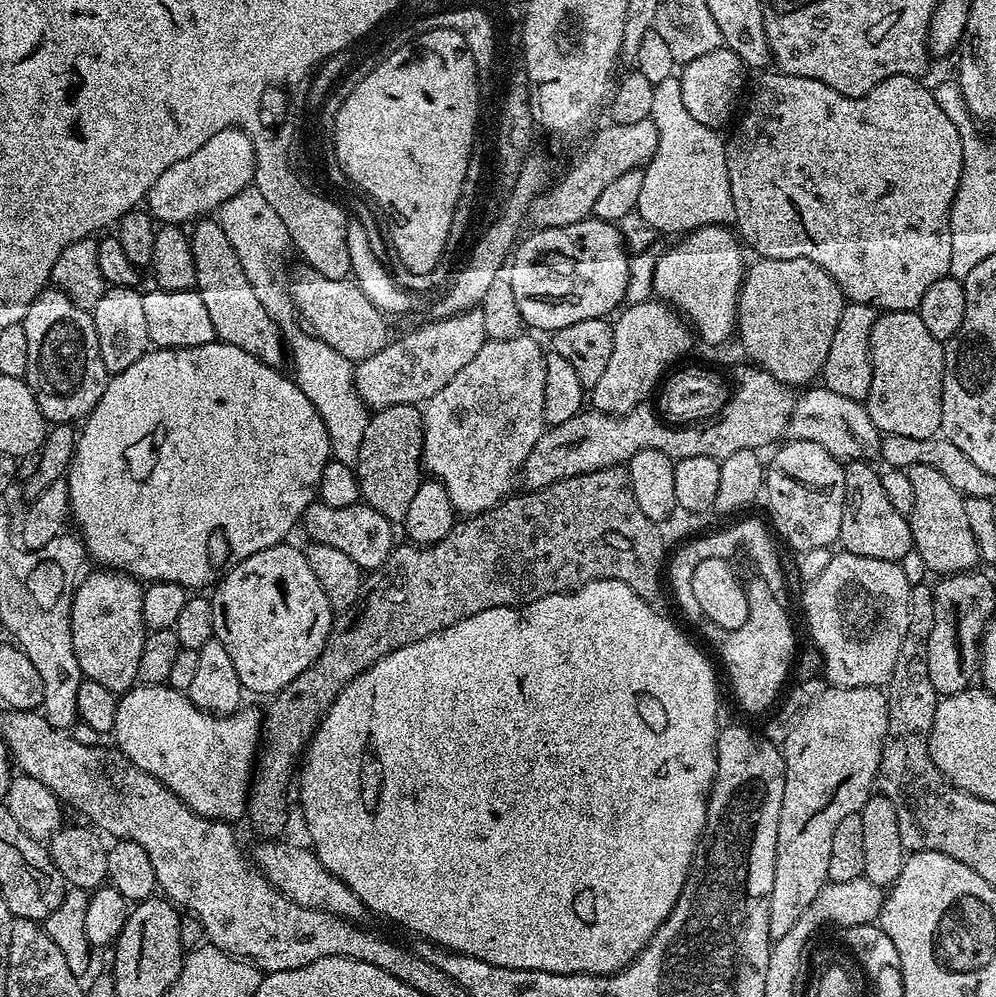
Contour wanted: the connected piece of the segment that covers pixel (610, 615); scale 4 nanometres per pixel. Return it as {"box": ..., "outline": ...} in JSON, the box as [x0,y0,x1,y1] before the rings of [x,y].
{"box":[298,580,716,976],"outline":[[[591,580],[572,592],[550,594],[546,598],[538,598],[519,608],[495,608],[482,610],[482,614],[470,614],[470,618],[462,618],[454,622],[454,626],[446,626],[418,642],[410,642],[374,662],[358,678],[354,678],[338,694],[338,698],[324,713],[321,721],[312,733],[303,753],[302,763],[298,768],[298,788],[300,784],[300,808],[304,811],[304,824],[308,827],[310,847],[316,856],[358,898],[372,913],[377,912],[396,924],[401,924],[408,932],[420,936],[425,941],[439,944],[449,952],[460,952],[464,956],[473,956],[482,962],[490,962],[503,968],[518,970],[538,970],[554,974],[582,974],[583,976],[609,976],[624,968],[641,948],[645,948],[650,938],[666,922],[666,918],[674,910],[678,898],[684,889],[696,847],[704,834],[704,814],[708,803],[708,794],[712,791],[712,779],[716,777],[716,672],[712,664],[663,616],[652,609],[649,601],[643,600],[626,582],[617,580]]]}

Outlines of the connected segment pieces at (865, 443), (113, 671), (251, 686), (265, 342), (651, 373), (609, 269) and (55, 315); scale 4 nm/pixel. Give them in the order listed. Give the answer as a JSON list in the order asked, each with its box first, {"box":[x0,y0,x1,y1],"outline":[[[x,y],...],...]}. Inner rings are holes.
[{"box":[787,386,882,462],"outline":[[[812,386],[805,392],[808,392],[805,396],[802,394],[797,397],[790,414],[787,435],[791,439],[818,442],[822,450],[841,462],[871,461],[879,453],[882,434],[876,429],[874,422],[870,422],[870,414],[861,401],[842,398],[842,394],[834,394],[834,390],[823,386]]]},{"box":[72,570,146,694],"outline":[[[96,570],[77,583],[72,594],[72,641],[74,655],[83,679],[99,682],[106,690],[123,694],[137,683],[138,661],[142,659],[142,642],[146,629],[142,622],[142,598],[144,588],[135,576],[125,576],[115,570]]]},{"box":[210,542,334,698],"outline":[[[288,542],[275,544],[273,548],[250,554],[250,558],[220,577],[215,585],[216,593],[210,596],[214,610],[214,639],[226,646],[226,654],[230,654],[234,670],[238,670],[241,689],[245,693],[257,692],[263,698],[290,686],[302,670],[312,665],[330,634],[334,619],[330,602],[326,602],[326,594],[322,594],[322,586],[318,586],[318,578],[314,578],[310,570],[310,562],[306,562],[299,547],[291,548],[290,545]]]},{"box":[190,218,286,368],"outline":[[[216,218],[197,219],[194,227],[196,229],[190,232],[196,271],[194,288],[202,302],[206,302],[206,310],[214,322],[216,340],[238,346],[238,350],[246,350],[246,354],[254,354],[258,362],[266,362],[271,368],[280,368],[286,360],[286,341],[281,325],[268,313],[266,306],[262,306],[256,288],[250,286],[246,270],[242,270],[242,262],[238,262],[230,238],[226,238],[226,230],[222,230]]]},{"box":[590,298,694,416],"outline":[[[656,298],[641,304],[628,304],[615,317],[612,329],[614,330],[614,350],[610,353],[610,362],[606,365],[602,378],[598,378],[598,382],[590,390],[590,404],[598,412],[606,412],[613,416],[627,416],[630,410],[645,403],[653,395],[662,377],[677,363],[675,360],[691,350],[694,332],[675,308]]]},{"box":[507,218,630,334],"outline":[[[589,218],[570,226],[541,227],[534,232],[533,236],[524,236],[519,241],[510,264],[512,273],[507,277],[514,290],[518,310],[529,329],[541,328],[545,334],[551,334],[562,330],[562,326],[574,326],[574,322],[582,322],[586,318],[611,317],[625,303],[630,252],[625,247],[621,229],[613,221]]]},{"box":[22,286,110,425],"outline":[[[49,286],[38,294],[38,298],[34,298],[34,302],[30,302],[30,310],[26,310],[22,323],[26,330],[26,347],[30,350],[26,379],[38,402],[38,410],[42,410],[49,425],[75,425],[83,421],[94,410],[94,406],[98,406],[110,379],[98,350],[98,334],[94,330],[91,311],[75,304],[59,288]]]}]

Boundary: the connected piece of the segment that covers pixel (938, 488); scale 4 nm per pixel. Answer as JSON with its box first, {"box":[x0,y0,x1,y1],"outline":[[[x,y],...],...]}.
{"box":[907,466,980,577],"outline":[[[910,466],[907,468],[910,487],[914,490],[914,510],[910,517],[912,525],[912,547],[922,554],[929,573],[941,577],[953,576],[955,572],[971,572],[977,567],[980,555],[974,542],[974,530],[966,519],[964,496],[934,466]]]}

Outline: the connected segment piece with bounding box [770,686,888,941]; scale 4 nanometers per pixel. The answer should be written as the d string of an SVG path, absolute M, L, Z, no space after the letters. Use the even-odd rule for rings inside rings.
M835 686L825 687L824 693L814 702L810 702L807 710L796 717L796 725L786 734L786 742L782 746L784 754L784 789L782 790L782 814L778 818L778 842L776 843L776 861L774 862L774 890L770 890L770 934L773 941L787 934L790 926L798 922L798 918L818 898L825 884L829 883L828 871L830 870L830 845L834 838L834 830L846 814L860 813L862 806L873 795L874 785L878 780L880 771L880 755L888 729L888 697L880 688L870 686L858 686L857 688L837 688Z

